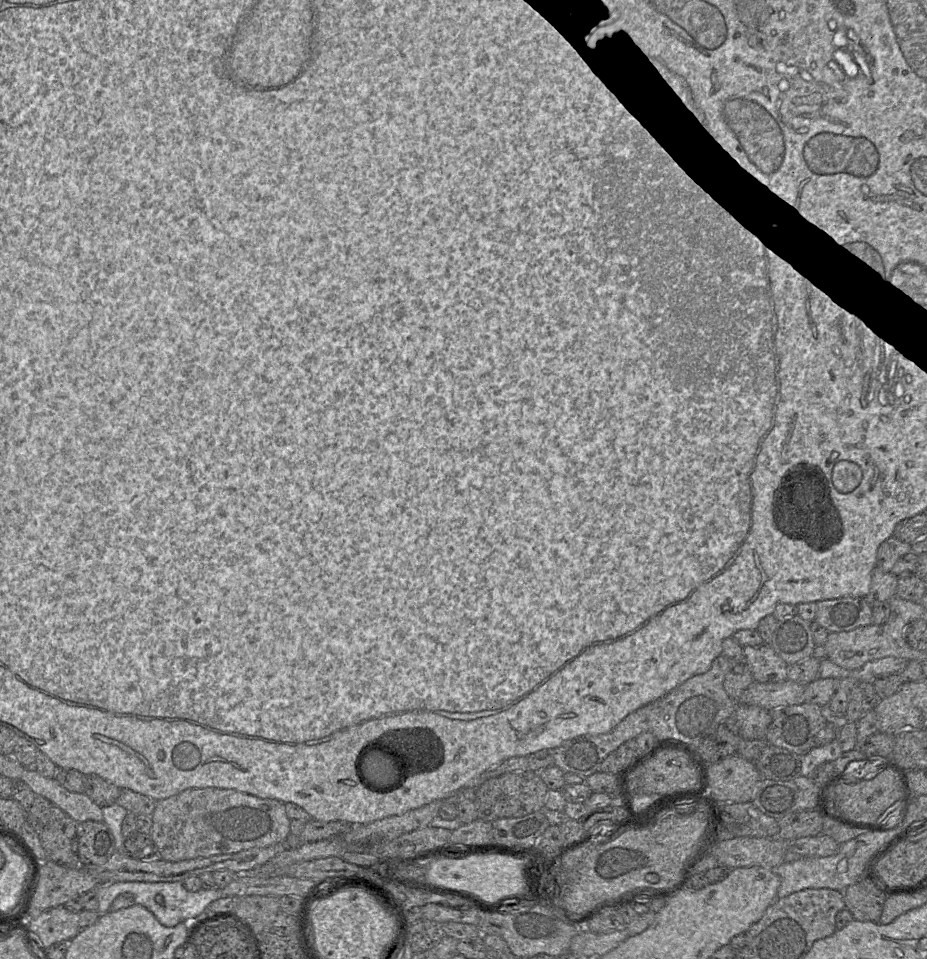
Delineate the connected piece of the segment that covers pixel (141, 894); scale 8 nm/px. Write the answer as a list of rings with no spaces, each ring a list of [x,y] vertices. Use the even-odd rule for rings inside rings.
[[[114,882],[97,887],[97,911],[99,914],[110,911],[110,906],[114,899],[123,893],[132,894],[136,904],[147,908],[166,927],[173,927],[181,922],[191,922],[200,917],[213,901],[223,898],[222,889],[218,887],[211,889],[201,888],[196,892],[191,892],[184,887],[183,882]]]

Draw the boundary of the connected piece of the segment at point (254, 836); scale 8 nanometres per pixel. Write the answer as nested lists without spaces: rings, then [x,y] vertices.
[[[191,788],[156,801],[150,836],[156,856],[166,861],[231,854],[253,847],[286,843],[290,818],[284,803],[225,788]]]

